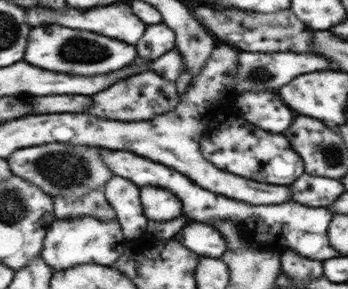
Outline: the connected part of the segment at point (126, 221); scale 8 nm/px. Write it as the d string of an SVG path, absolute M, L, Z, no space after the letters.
M115 175L104 187L104 195L116 212L126 240L138 239L145 234L148 218L142 206L139 186L130 179Z

